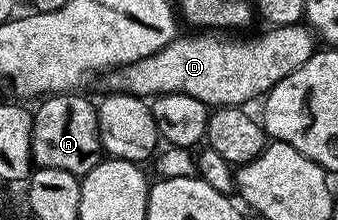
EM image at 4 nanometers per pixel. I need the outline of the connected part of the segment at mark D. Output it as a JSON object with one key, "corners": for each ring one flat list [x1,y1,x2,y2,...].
{"corners":[[302,23,281,24,266,30,248,40,226,40,223,34,176,35,152,56,106,73,108,89,144,98,180,92,205,102,212,109,247,106,250,100,258,101,270,92,281,78,305,66,317,51,316,37]]}

